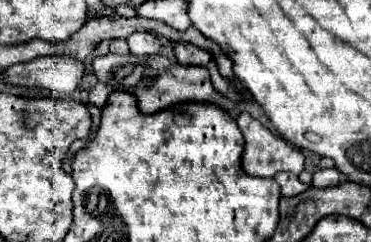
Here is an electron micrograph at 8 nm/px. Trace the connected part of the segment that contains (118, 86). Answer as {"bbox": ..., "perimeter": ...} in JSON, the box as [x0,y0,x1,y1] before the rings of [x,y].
{"bbox":[92,54,240,118],"perimeter":[[[106,54],[106,56],[96,56],[92,60],[92,70],[94,70],[94,76],[106,86],[110,86],[112,90],[126,90],[134,94],[138,100],[138,110],[142,114],[154,114],[178,102],[210,102],[210,104],[222,106],[226,112],[230,112],[232,118],[240,114],[234,102],[230,102],[228,98],[222,98],[222,94],[214,90],[208,70],[200,66],[182,66],[178,62],[170,62],[166,56]]]}

